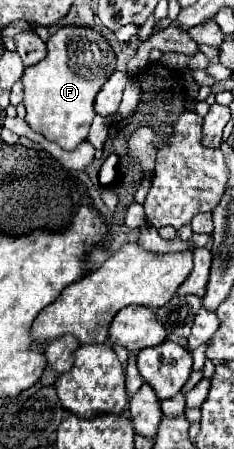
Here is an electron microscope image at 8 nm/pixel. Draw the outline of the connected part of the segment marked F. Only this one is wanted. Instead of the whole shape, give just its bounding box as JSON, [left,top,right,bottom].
[21,26,115,150]

